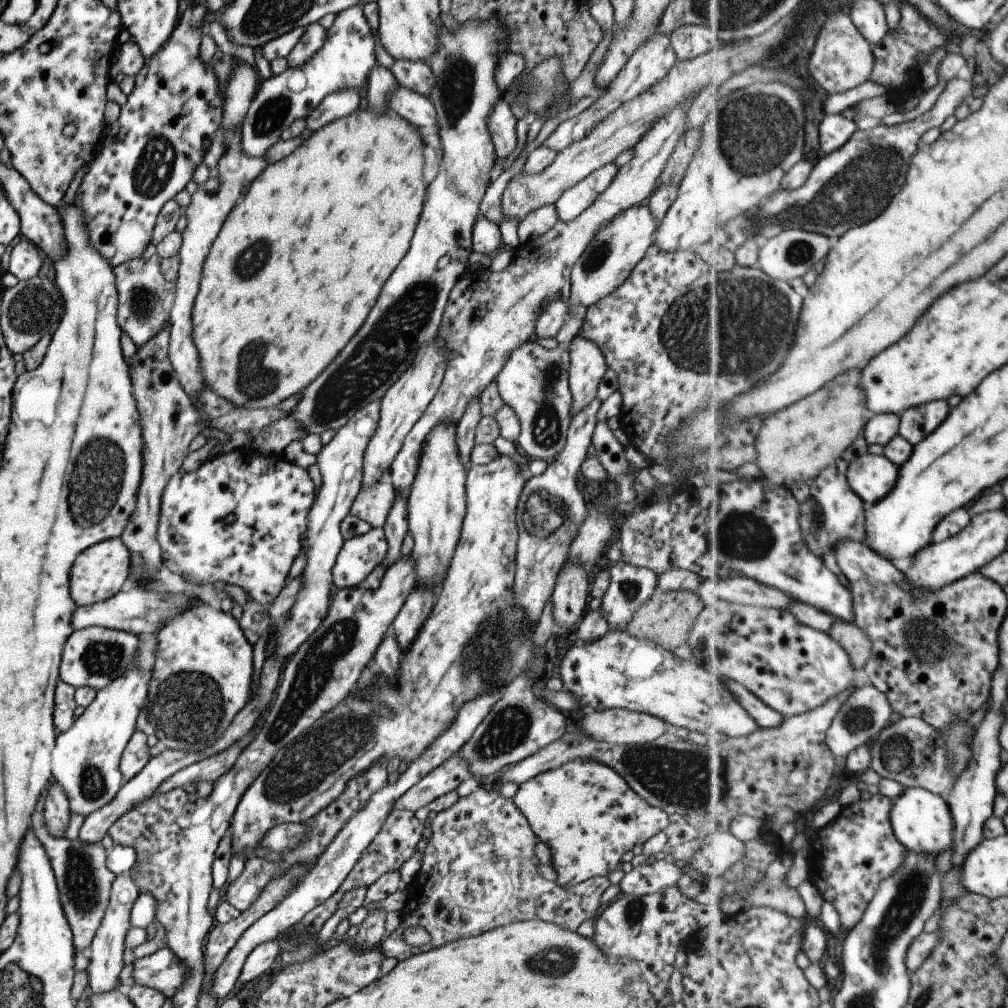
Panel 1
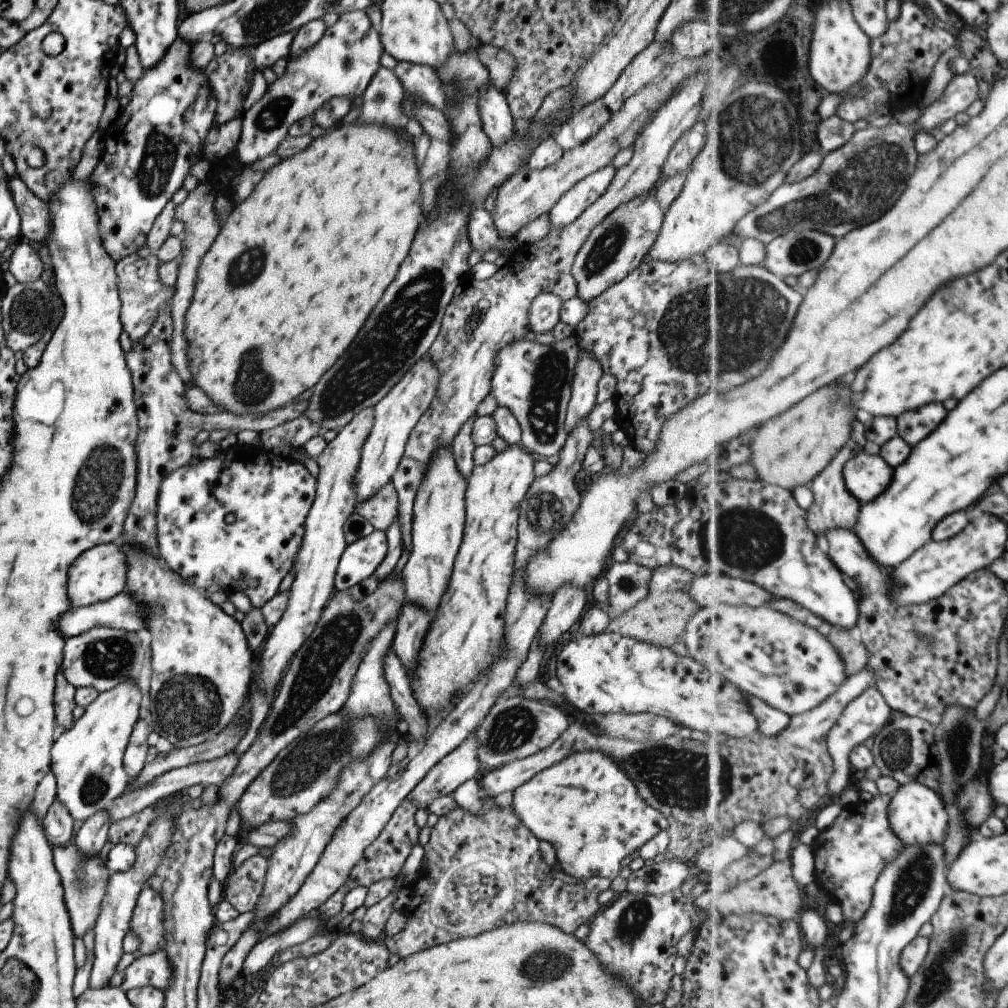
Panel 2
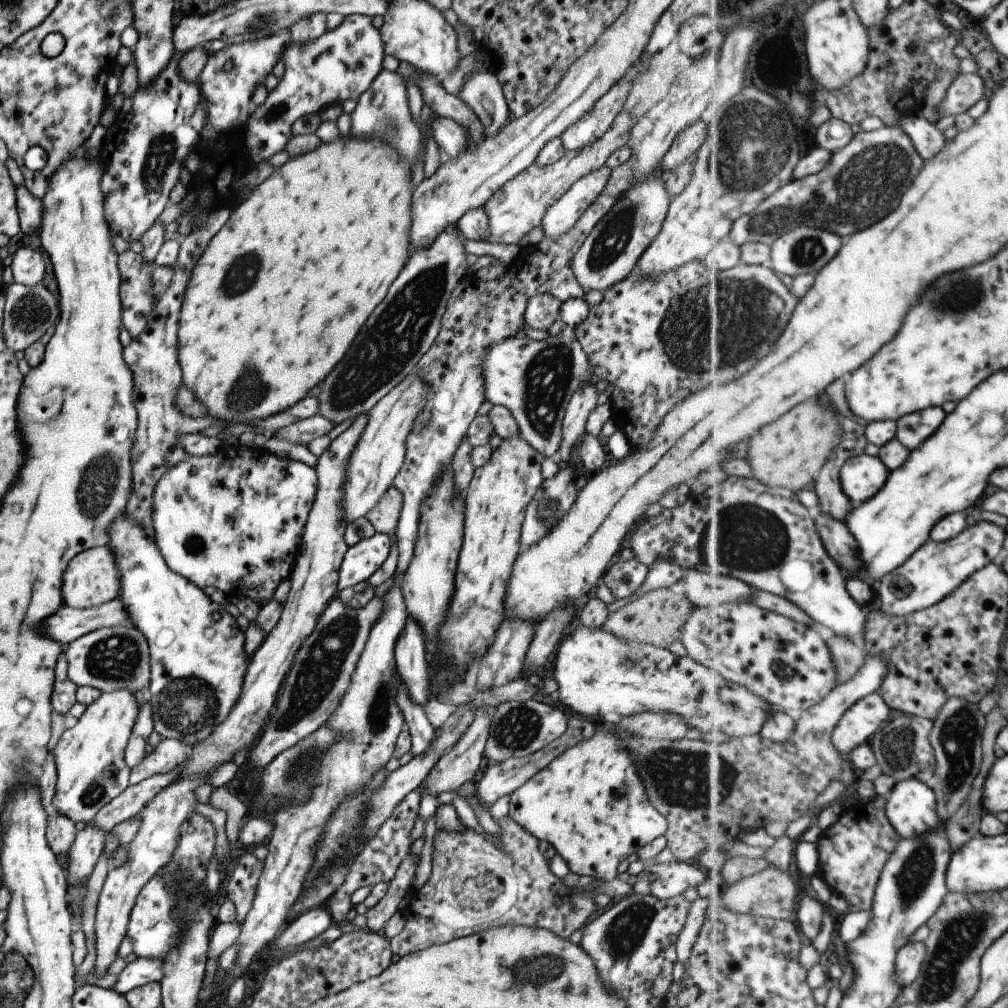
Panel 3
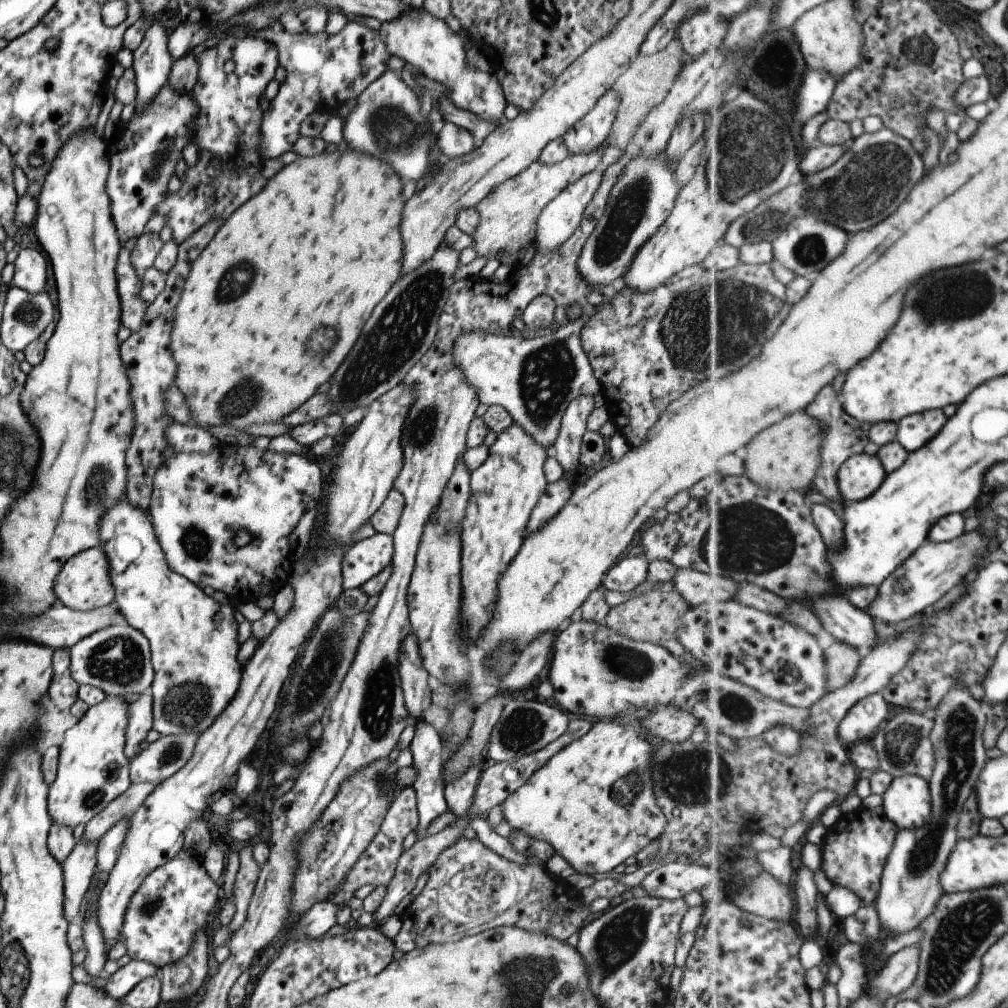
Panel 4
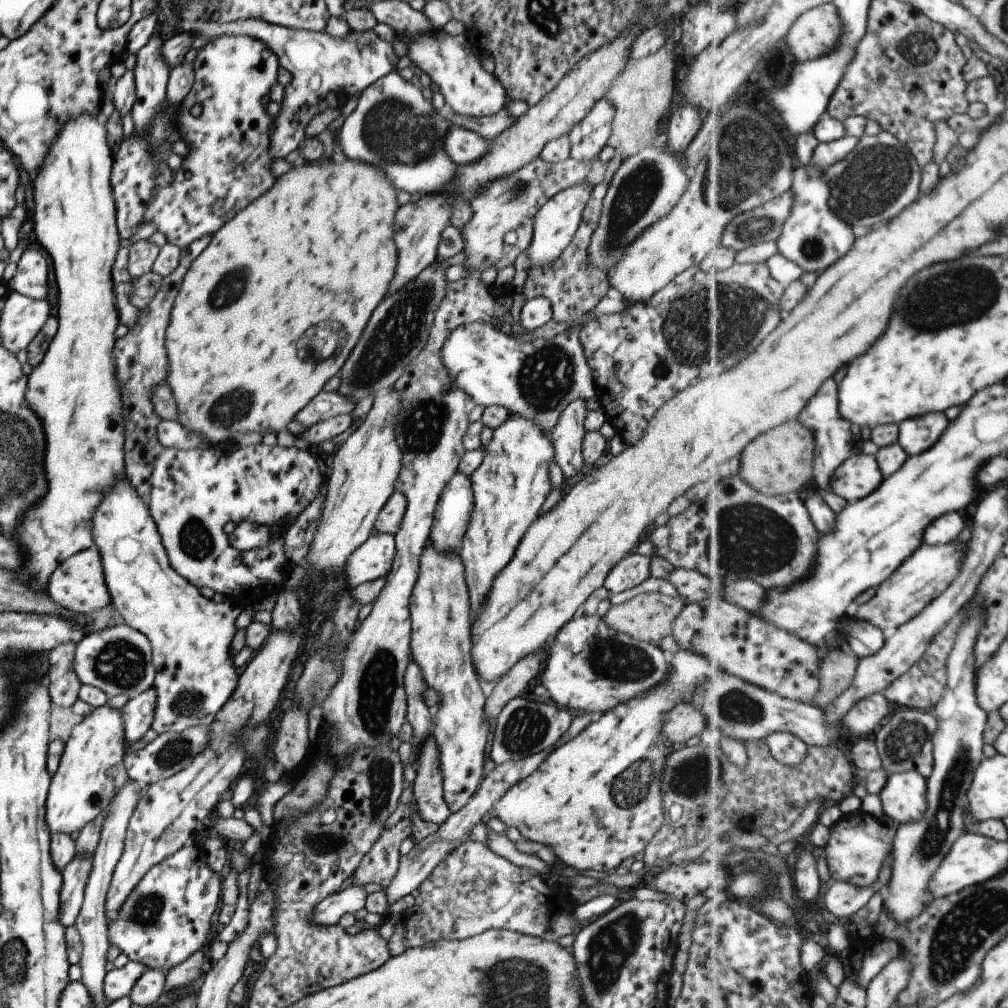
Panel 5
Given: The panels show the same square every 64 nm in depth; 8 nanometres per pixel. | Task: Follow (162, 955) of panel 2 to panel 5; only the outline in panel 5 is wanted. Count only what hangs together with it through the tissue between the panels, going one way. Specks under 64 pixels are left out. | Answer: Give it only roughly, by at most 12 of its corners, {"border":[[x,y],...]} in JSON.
{"border":[[129,961],[107,972],[103,995],[107,1003],[128,997],[148,969]]}

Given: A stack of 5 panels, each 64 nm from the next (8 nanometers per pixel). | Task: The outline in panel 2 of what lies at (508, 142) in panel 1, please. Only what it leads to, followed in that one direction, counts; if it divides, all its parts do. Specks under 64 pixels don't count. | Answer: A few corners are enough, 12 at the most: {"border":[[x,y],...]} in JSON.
{"border":[[478,91],[481,128],[500,147],[514,128],[503,92]]}

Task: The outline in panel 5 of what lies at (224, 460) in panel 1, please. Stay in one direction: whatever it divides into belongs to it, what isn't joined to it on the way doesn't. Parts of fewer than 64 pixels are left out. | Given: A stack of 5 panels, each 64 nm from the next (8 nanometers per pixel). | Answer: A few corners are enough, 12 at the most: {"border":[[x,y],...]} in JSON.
{"border":[[306,446],[155,456],[145,504],[170,569],[241,610],[283,590],[282,536],[321,485]]}

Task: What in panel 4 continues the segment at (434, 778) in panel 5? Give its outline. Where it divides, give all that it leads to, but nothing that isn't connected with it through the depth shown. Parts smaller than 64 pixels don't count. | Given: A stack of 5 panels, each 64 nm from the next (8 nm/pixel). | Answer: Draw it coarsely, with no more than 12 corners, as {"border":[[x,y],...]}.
{"border":[[427,722],[413,723],[408,746],[415,778],[417,838],[447,810],[445,751]]}

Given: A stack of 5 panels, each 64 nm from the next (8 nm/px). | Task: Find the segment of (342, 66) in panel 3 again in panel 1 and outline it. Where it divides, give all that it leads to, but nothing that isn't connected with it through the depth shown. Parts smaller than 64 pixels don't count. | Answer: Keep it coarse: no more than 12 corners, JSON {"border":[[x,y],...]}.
{"border":[[361,10],[338,12],[304,65],[260,80],[240,145],[261,157],[376,64]]}

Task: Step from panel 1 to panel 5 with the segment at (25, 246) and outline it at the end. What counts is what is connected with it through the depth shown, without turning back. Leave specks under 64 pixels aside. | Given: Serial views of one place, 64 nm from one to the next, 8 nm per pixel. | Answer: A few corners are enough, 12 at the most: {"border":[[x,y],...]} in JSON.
{"border":[[30,247],[6,282],[33,300],[47,296],[47,262]]}

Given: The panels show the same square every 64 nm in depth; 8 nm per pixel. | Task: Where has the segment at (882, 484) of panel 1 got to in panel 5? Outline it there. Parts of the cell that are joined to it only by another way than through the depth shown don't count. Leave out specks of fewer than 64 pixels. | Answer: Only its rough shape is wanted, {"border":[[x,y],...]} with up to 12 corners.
{"border":[[857,452],[831,490],[854,503],[884,479],[876,456]]}

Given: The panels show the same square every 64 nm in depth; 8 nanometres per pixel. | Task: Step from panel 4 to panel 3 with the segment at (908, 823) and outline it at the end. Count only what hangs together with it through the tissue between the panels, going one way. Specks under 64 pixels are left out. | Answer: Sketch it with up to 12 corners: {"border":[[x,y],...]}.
{"border":[[919,778],[896,782],[889,821],[902,838],[939,826],[935,791]]}

